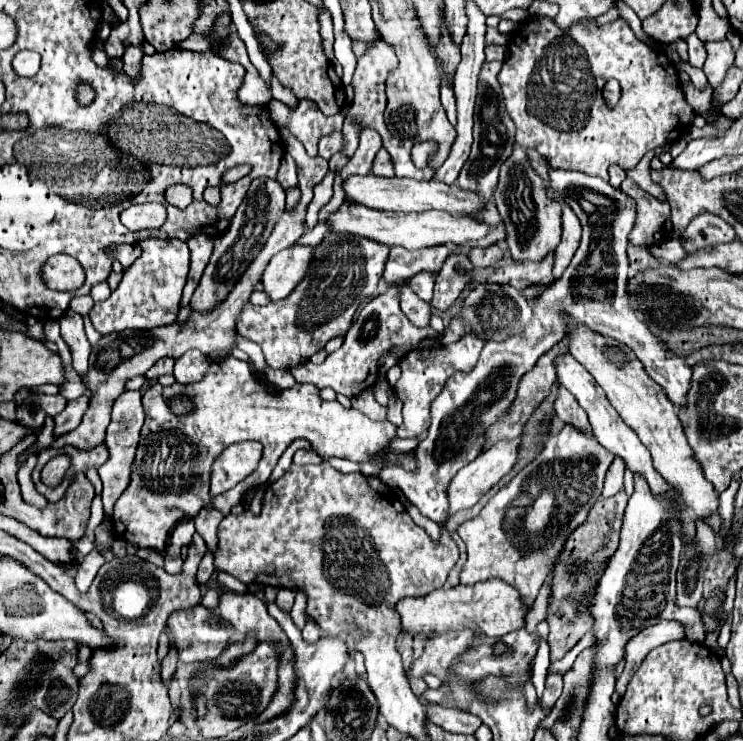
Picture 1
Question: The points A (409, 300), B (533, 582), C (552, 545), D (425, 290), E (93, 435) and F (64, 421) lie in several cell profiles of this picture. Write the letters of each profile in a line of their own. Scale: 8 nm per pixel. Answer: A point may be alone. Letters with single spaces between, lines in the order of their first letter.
A
B C
D
E
F

